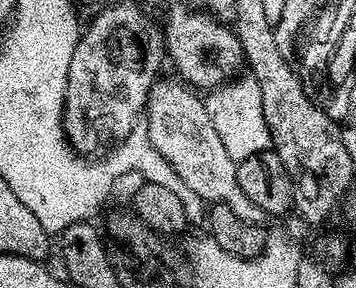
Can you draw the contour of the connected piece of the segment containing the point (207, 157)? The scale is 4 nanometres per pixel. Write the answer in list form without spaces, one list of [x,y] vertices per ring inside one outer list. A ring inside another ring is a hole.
[[[157,80],[148,92],[146,133],[150,144],[163,156],[166,164],[174,168],[182,184],[186,184],[186,188],[190,188],[190,192],[198,195],[204,203],[226,204],[226,208],[230,208],[234,216],[242,216],[244,222],[260,224],[265,221],[262,208],[258,208],[258,204],[250,204],[250,200],[246,200],[246,192],[238,188],[237,161],[226,152],[226,147],[210,120],[205,99],[183,81],[164,81]]]

